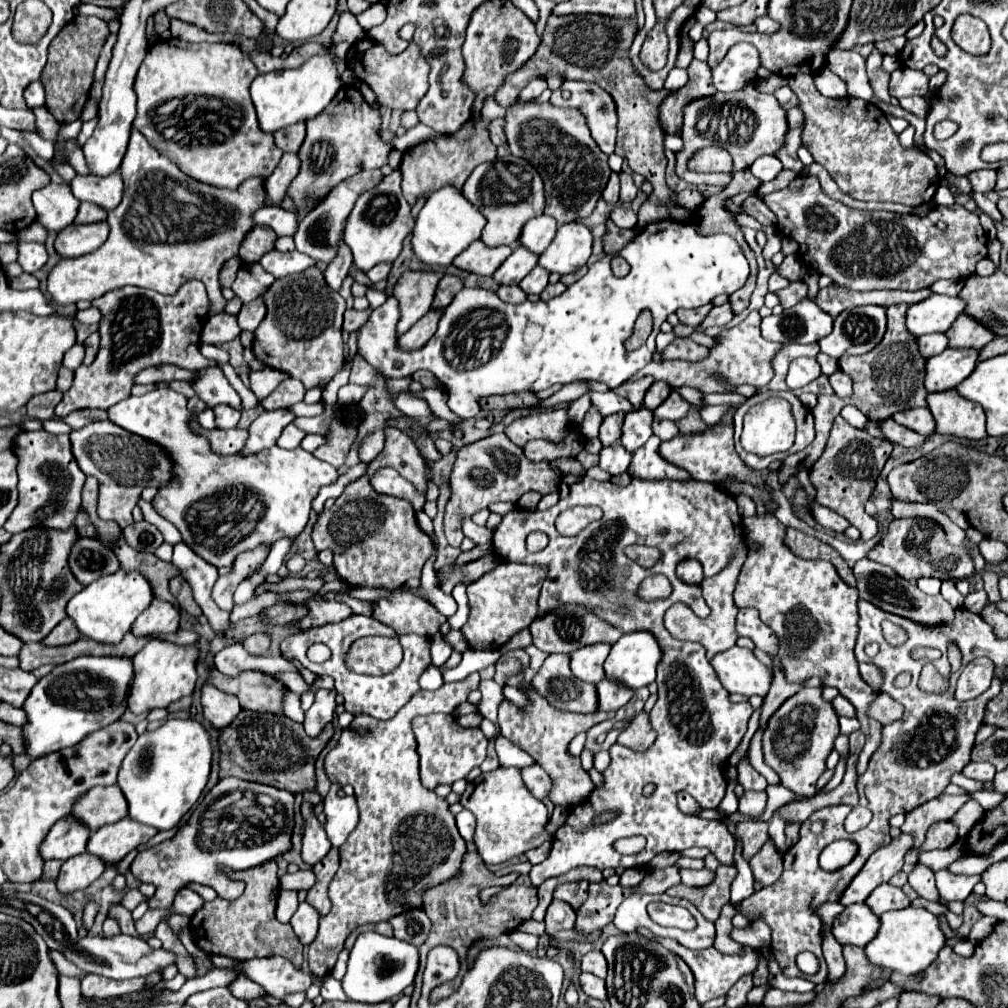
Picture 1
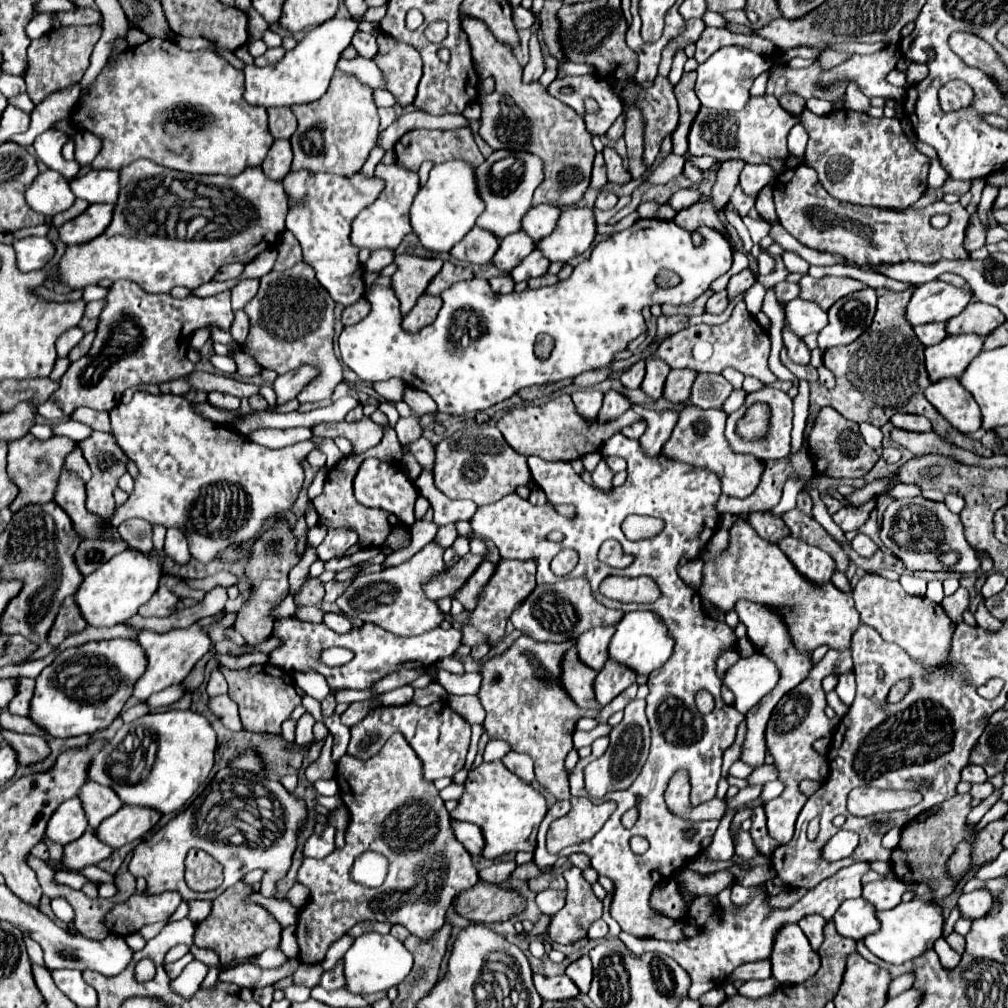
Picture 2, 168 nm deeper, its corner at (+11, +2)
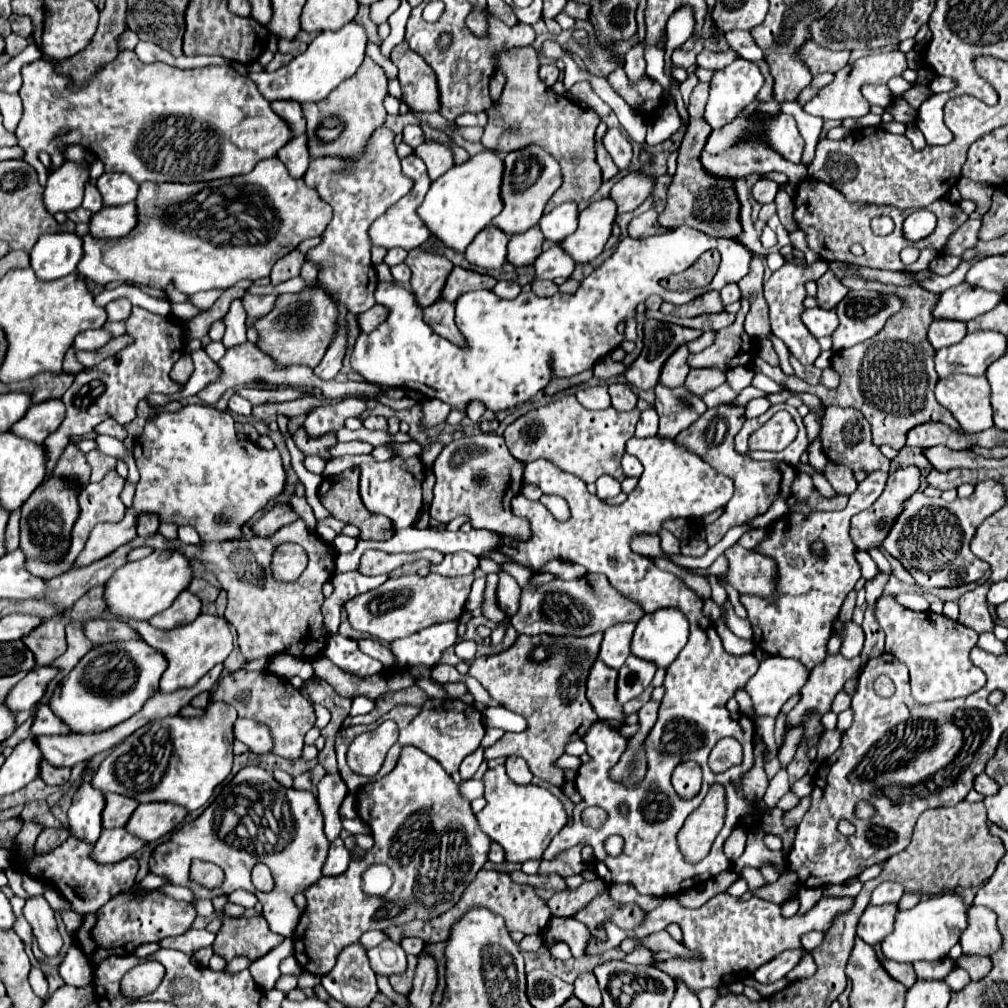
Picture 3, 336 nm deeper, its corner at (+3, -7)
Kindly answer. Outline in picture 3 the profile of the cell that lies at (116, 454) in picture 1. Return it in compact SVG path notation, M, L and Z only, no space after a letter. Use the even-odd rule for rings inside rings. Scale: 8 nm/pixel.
M110 470L98 484L88 484L88 486L84 488L84 492L80 494L80 498L78 498L78 504L80 504L80 516L78 516L78 522L74 524L74 534L72 534L70 554L66 554L66 562L62 562L62 566L44 566L42 562L32 560L32 562L26 562L26 568L28 568L32 574L40 576L40 578L58 576L58 574L70 570L72 564L74 564L74 560L78 558L80 550L84 548L84 544L86 544L86 540L88 540L92 528L94 528L96 524L100 524L100 522L118 522L118 520L122 520L124 510L126 510L124 504L120 502L120 492L122 492L122 488L124 488L124 482L126 482L126 480L124 480L116 470Z

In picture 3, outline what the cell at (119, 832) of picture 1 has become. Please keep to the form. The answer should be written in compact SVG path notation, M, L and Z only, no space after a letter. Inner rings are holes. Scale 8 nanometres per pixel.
M150 802L140 804L128 824L124 826L132 836L148 842L156 842L164 834L172 832L186 818L186 810L168 802Z

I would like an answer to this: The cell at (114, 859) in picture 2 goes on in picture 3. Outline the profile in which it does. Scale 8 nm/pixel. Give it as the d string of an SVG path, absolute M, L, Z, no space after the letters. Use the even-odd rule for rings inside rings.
M68 838L64 844L54 848L50 854L40 854L34 860L20 858L20 870L40 880L48 880L56 890L62 892L62 896L66 896L72 902L74 912L90 914L102 908L116 894L130 890L130 886L134 886L134 878L138 872L138 860L134 856L126 858L122 864L118 862L114 866L98 866L94 860L90 860L88 856L90 850L92 850L92 844L78 842L76 838Z

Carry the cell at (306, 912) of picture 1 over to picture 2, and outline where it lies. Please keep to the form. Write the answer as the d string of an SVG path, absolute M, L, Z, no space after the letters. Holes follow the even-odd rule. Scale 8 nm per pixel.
M286 927L282 931L282 941L280 941L280 949L286 957L296 957L298 955L298 943L294 937L294 927Z

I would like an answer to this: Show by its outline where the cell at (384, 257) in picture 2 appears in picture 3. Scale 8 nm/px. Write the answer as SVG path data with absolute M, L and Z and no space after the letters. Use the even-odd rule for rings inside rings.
M394 248L394 250L388 250L388 254L386 254L384 262L386 262L388 266L396 266L396 264L404 262L404 260L406 260L406 256L408 256L408 252L406 252L406 250L402 250L402 248Z

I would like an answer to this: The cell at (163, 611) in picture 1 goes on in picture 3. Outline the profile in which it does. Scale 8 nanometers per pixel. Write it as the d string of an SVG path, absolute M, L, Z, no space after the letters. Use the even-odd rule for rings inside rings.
M184 590L170 608L166 608L164 612L156 614L154 618L150 618L148 622L154 626L154 628L160 628L160 630L170 630L170 628L176 628L176 626L184 626L188 622L192 622L196 616L200 614L200 600L198 596L190 594L188 590Z

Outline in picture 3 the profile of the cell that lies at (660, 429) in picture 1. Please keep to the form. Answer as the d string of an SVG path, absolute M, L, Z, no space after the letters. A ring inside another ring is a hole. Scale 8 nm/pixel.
M564 396L520 416L506 428L504 438L510 454L520 462L544 458L556 468L582 478L586 484L594 482L602 474L610 474L618 482L622 482L626 478L620 466L624 444L628 438L634 436L638 420L638 408L632 412L616 412L614 408L590 412L578 404L576 396Z

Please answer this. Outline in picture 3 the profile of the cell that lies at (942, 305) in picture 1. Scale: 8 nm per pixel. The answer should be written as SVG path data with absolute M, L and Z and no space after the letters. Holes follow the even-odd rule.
M966 282L948 288L938 296L938 302L932 310L934 320L960 320L970 322L976 316L992 310L1002 300L1000 294L978 290Z

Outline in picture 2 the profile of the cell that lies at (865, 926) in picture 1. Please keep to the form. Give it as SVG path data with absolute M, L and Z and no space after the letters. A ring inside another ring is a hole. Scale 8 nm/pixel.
M862 897L844 901L834 915L834 923L840 935L850 937L854 941L864 939L866 935L880 929L874 905L866 903Z

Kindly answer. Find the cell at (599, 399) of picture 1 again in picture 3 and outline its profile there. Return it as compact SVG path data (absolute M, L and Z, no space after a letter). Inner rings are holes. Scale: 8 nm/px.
M662 384L656 386L656 404L654 404L658 416L660 416L660 438L676 438L684 428L688 428L698 416L704 414L706 406L700 396L690 394L684 386L680 388L666 388Z

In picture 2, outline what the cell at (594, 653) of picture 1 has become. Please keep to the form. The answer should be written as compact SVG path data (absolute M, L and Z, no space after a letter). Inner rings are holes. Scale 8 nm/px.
M614 625L594 627L582 637L578 637L578 655L588 667L602 669L602 665L608 661L608 643L614 635L614 629Z

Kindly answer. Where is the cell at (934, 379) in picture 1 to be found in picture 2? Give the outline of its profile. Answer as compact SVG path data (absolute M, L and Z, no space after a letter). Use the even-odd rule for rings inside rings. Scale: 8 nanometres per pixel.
M974 333L966 335L948 335L944 341L926 347L926 369L930 381L944 377L960 377L970 361L982 351L984 337Z

